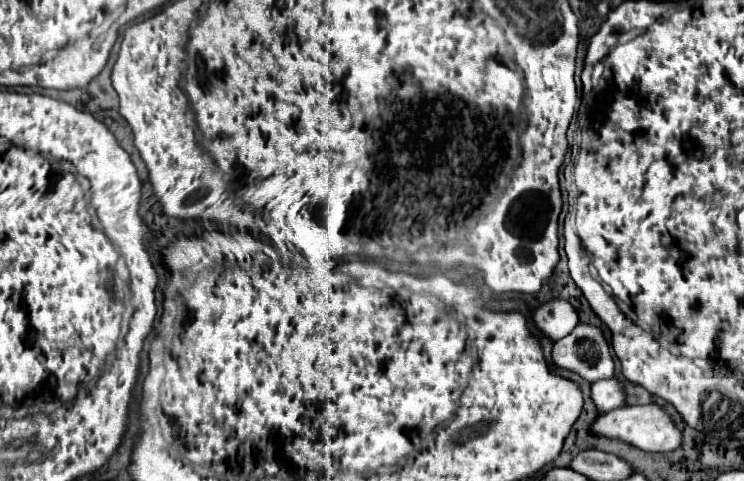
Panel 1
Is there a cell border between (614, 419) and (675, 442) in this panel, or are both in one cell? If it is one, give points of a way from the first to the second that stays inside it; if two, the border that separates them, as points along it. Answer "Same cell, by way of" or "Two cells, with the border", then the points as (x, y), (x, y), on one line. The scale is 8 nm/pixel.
Same cell, by way of (663, 431)

